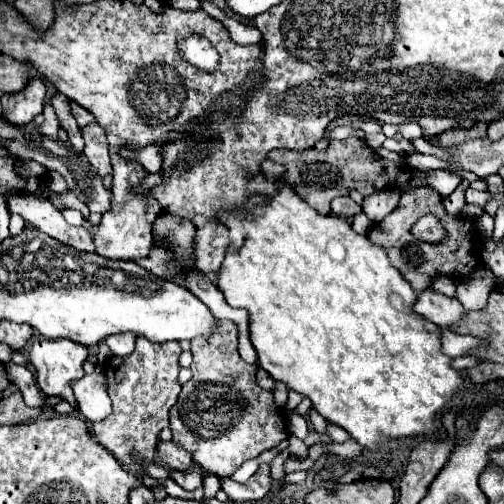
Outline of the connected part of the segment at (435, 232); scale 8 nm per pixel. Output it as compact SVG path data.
M424 215L414 223L412 235L416 240L426 241L426 243L438 243L438 241L444 241L446 229L444 229L442 221L436 215Z

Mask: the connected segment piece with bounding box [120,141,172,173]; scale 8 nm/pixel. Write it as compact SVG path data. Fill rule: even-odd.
M172 141L154 143L154 145L146 147L146 149L138 151L138 153L134 153L134 151L130 151L130 149L122 149L120 154L125 159L136 159L138 163L142 163L142 167L144 167L146 171L156 173L156 171L162 167L162 147L166 147L168 143L172 143Z

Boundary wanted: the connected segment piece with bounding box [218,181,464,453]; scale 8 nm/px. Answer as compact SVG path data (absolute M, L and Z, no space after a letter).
M276 183L278 185L278 195L274 199L252 195L248 201L248 209L232 211L232 213L222 213L220 221L224 225L240 225L242 235L244 235L244 247L240 251L230 251L226 253L226 259L220 267L218 273L218 287L226 297L226 303L230 307L240 307L250 313L250 339L252 345L258 353L258 363L264 367L274 379L284 381L288 389L308 397L314 405L314 409L330 423L346 429L352 439L356 439L364 449L370 453L378 453L380 447L390 441L390 439L404 439L404 437L418 437L418 435L440 435L440 429L436 425L438 415L442 415L448 407L446 403L452 403L454 393L460 391L464 385L464 377L460 371L452 369L452 357L442 353L442 329L418 313L414 313L412 305L418 297L418 293L412 289L412 285L398 275L394 265L390 265L390 259L386 257L386 249L380 249L380 245L370 243L364 235L358 235L352 231L350 223L334 217L334 215L320 215L316 209L306 205L290 185L286 183Z

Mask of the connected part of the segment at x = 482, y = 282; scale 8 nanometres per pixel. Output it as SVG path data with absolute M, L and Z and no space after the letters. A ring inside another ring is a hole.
M486 265L478 267L472 273L472 277L468 277L462 283L458 283L456 299L464 305L466 311L470 311L470 309L482 309L486 305L486 301L488 301L492 285L494 285L492 271Z

